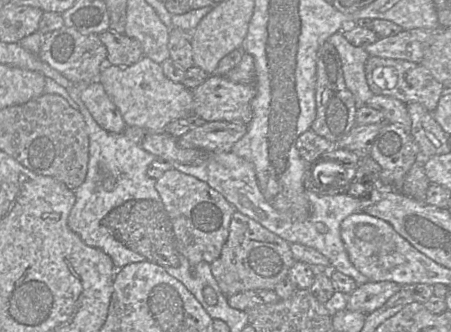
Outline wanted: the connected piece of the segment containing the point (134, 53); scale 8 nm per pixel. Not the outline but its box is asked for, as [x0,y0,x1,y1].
[98,29,144,66]

